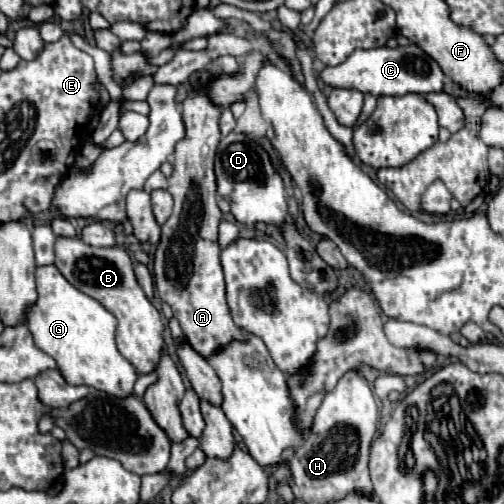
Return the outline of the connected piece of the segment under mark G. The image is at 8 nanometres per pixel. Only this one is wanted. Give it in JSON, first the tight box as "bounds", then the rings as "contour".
{"bounds":[26,264,136,398],"contour":[[[54,264],[36,268],[36,290],[38,290],[38,300],[26,310],[26,326],[34,336],[34,344],[56,360],[58,370],[62,372],[66,382],[92,386],[96,390],[104,390],[106,394],[112,394],[118,398],[130,396],[132,386],[136,382],[136,368],[116,348],[116,342],[114,342],[116,318],[100,302],[76,290]]]}

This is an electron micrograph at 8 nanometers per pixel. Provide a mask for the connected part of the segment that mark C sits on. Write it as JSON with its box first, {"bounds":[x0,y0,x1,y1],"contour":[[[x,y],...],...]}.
{"bounds":[320,44,444,96],"contour":[[[416,44],[398,48],[374,48],[374,50],[354,50],[346,62],[320,70],[320,78],[334,88],[354,88],[372,96],[402,96],[402,94],[428,94],[442,92],[444,74],[440,66],[424,54]]]}

